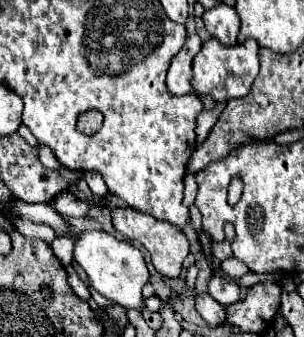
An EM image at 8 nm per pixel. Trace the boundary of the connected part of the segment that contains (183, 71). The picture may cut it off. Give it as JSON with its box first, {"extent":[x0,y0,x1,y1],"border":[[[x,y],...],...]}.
{"extent":[166,34,202,96],"border":[[[190,34],[186,38],[184,48],[172,58],[172,64],[170,64],[170,70],[166,76],[166,86],[174,96],[196,92],[196,90],[192,90],[192,60],[200,48],[202,48],[200,36]]]}

